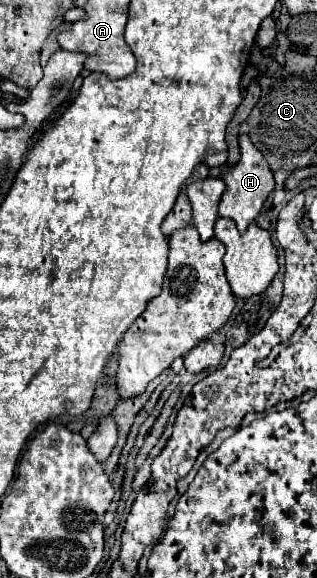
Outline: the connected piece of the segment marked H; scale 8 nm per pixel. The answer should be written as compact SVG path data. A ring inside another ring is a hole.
M241 134L239 142L241 142L241 160L237 162L237 166L233 170L229 170L223 176L223 180L227 184L227 190L225 190L225 194L221 198L221 204L219 204L219 216L221 218L231 218L237 224L237 230L243 234L247 230L247 226L253 224L255 218L259 216L267 196L275 188L275 180L273 180L273 172L271 172L267 160L265 160L265 156L261 156L261 152L257 152L257 148L249 140L249 136Z

